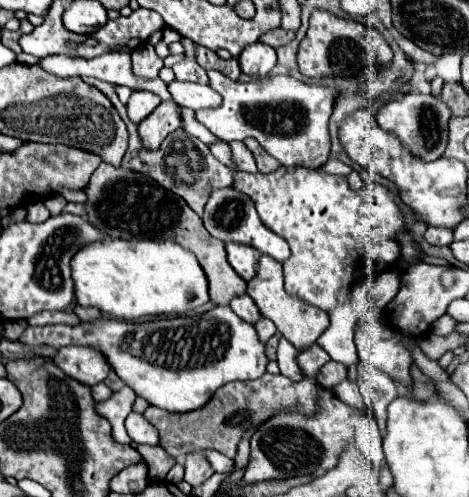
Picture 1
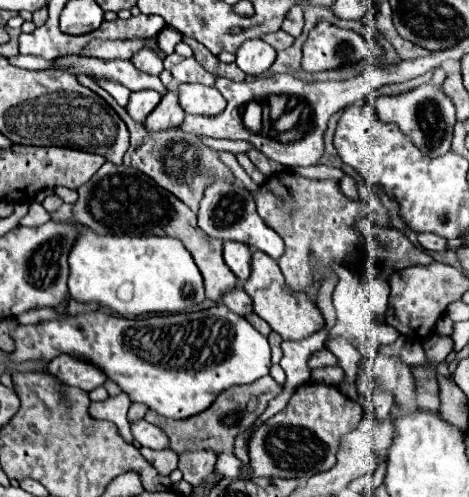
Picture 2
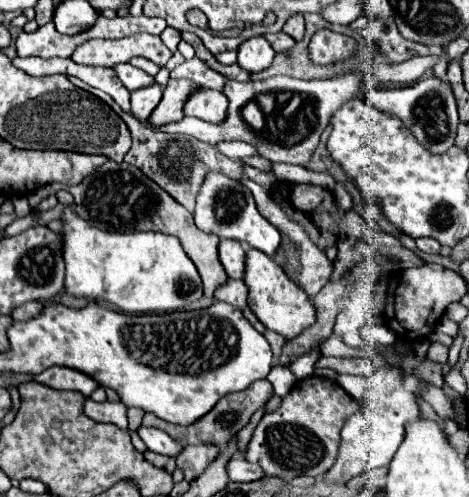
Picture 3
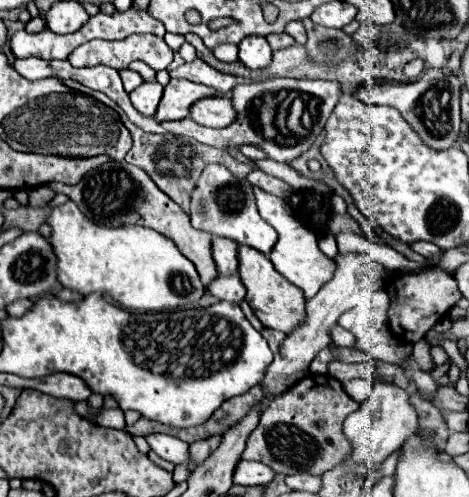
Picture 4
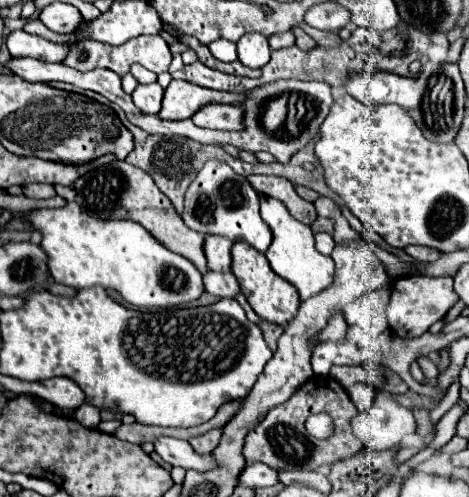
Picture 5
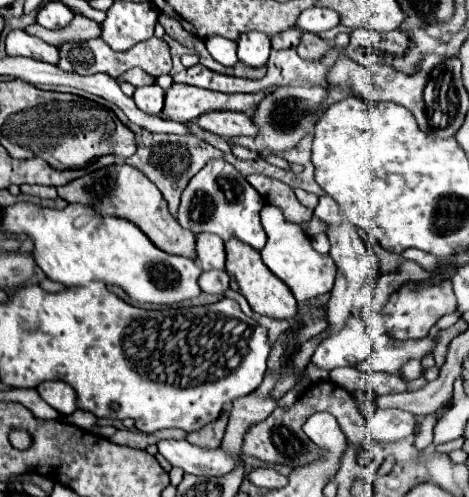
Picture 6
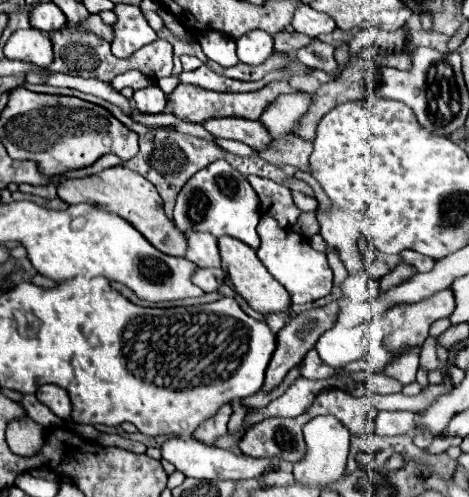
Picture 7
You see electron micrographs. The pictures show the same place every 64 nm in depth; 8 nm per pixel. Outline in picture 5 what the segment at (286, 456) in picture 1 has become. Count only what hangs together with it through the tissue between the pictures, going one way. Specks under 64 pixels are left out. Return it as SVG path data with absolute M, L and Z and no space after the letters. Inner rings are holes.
M312 376L302 384L284 404L278 404L268 412L260 426L256 426L244 444L246 462L264 462L274 470L320 470L322 466L332 466L334 462L352 458L362 450L362 444L350 432L350 418L358 414L346 390L330 376ZM324 412L334 420L334 432L328 440L312 438L306 432L306 420L312 414Z

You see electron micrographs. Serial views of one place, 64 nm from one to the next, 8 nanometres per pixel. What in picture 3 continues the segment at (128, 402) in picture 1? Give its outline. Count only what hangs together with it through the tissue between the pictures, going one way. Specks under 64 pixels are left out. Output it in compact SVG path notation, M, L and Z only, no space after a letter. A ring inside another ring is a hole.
M86 400L84 404L86 408L86 416L92 418L96 422L112 422L122 430L128 430L128 420L126 420L126 406L122 404L122 400L118 402L94 402L94 400Z

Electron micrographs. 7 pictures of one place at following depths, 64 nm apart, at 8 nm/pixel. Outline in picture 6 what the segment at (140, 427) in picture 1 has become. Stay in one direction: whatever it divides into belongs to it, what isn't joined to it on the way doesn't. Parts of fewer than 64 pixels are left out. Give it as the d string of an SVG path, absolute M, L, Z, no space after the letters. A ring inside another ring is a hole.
M160 440L158 452L172 466L196 476L224 476L234 468L234 460L222 450L204 450L188 440Z

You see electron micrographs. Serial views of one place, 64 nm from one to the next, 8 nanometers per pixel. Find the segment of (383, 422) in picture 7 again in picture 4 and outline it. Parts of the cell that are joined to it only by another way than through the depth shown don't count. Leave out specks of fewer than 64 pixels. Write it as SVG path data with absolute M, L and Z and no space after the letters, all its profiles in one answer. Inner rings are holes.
M374 380L372 394L364 406L352 412L344 422L344 436L348 438L352 452L342 462L344 466L358 466L358 464L382 464L388 456L402 448L404 440L418 430L418 414L410 404L410 394L394 386L388 380Z

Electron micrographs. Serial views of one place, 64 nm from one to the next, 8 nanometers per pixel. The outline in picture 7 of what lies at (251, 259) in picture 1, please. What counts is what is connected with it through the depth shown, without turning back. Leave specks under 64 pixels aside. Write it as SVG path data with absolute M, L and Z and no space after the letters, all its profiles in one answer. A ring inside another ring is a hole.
M190 232L186 256L200 268L220 268L218 238L208 232Z

